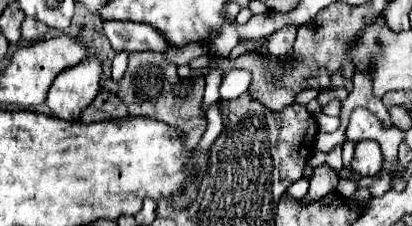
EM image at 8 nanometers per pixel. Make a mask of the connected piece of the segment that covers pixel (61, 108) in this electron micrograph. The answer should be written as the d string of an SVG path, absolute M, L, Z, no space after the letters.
M87 57L83 63L59 73L47 93L51 117L63 121L77 121L99 93L101 61Z

